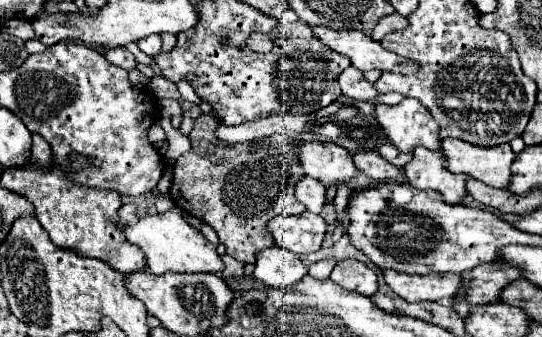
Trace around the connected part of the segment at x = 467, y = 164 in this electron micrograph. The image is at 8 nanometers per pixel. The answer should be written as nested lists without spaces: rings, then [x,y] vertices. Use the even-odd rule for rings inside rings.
[[[444,139],[442,141],[442,155],[448,159],[446,167],[452,171],[452,173],[466,173],[466,175],[472,175],[474,179],[480,179],[484,181],[486,185],[492,185],[492,187],[508,187],[510,181],[512,181],[512,161],[516,159],[516,153],[510,149],[508,143],[504,145],[496,145],[496,147],[476,147],[476,145],[468,145],[466,141],[460,141],[460,139]]]

